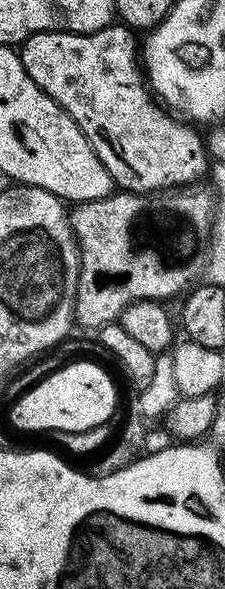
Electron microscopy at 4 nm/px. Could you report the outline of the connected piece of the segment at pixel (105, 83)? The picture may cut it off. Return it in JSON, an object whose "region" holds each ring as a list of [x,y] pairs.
{"region":[[[121,23],[109,25],[107,29],[101,29],[95,33],[37,33],[32,35],[28,40],[22,42],[20,46],[20,56],[24,63],[24,71],[28,71],[28,75],[46,92],[69,117],[77,123],[80,131],[84,131],[84,135],[88,139],[88,143],[92,147],[92,151],[96,151],[96,155],[100,159],[100,163],[104,163],[104,167],[108,171],[108,175],[112,175],[115,186],[119,190],[128,193],[156,193],[164,189],[177,189],[179,187],[190,187],[198,181],[202,176],[204,178],[208,173],[208,154],[204,144],[203,136],[199,135],[192,129],[189,124],[181,125],[155,98],[152,96],[147,82],[144,80],[143,70],[140,68],[140,45],[134,42],[135,34],[131,32],[127,26]]]}

